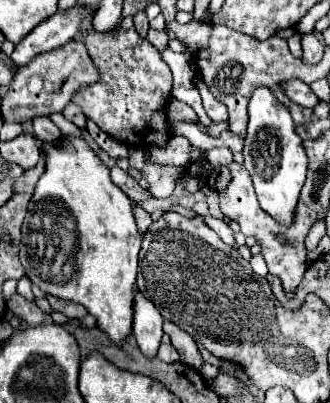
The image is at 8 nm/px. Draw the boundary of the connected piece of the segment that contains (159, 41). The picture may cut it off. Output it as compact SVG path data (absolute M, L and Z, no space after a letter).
M149 29L149 39L147 39L153 47L157 47L159 51L161 49L165 49L167 47L167 33L159 33L159 31L155 31L155 29Z

